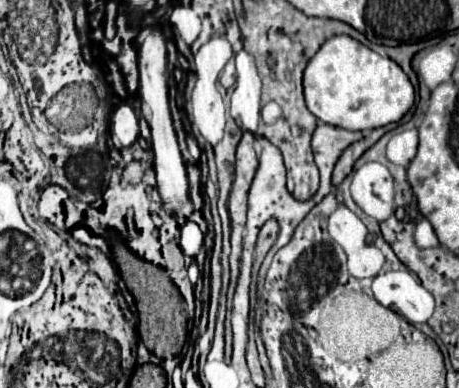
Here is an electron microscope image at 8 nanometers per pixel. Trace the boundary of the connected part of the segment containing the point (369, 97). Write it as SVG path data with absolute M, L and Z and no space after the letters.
M347 34L331 36L307 62L303 72L307 108L323 122L345 130L373 130L399 122L415 102L407 74L391 58L383 58Z

